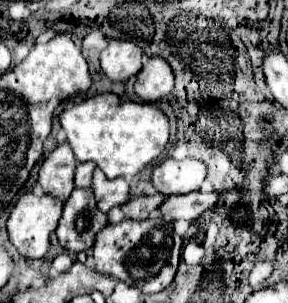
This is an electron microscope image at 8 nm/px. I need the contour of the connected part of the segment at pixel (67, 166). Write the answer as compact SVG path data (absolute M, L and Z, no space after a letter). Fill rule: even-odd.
M67 143L57 145L41 163L39 183L45 193L51 193L59 199L69 197L73 191L73 175L75 175L75 155Z

